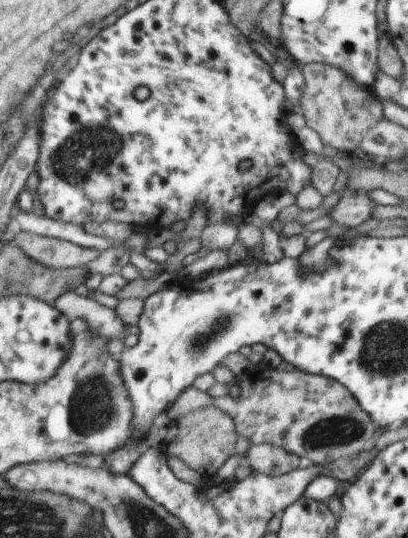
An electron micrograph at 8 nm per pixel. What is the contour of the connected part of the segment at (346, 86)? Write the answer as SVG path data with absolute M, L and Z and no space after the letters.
M323 62L301 65L304 77L304 90L300 100L299 111L306 119L306 125L320 138L321 144L331 145L339 154L351 153L356 150L369 128L372 128L382 119L382 106L377 98L373 98L369 89L358 86L344 71Z

